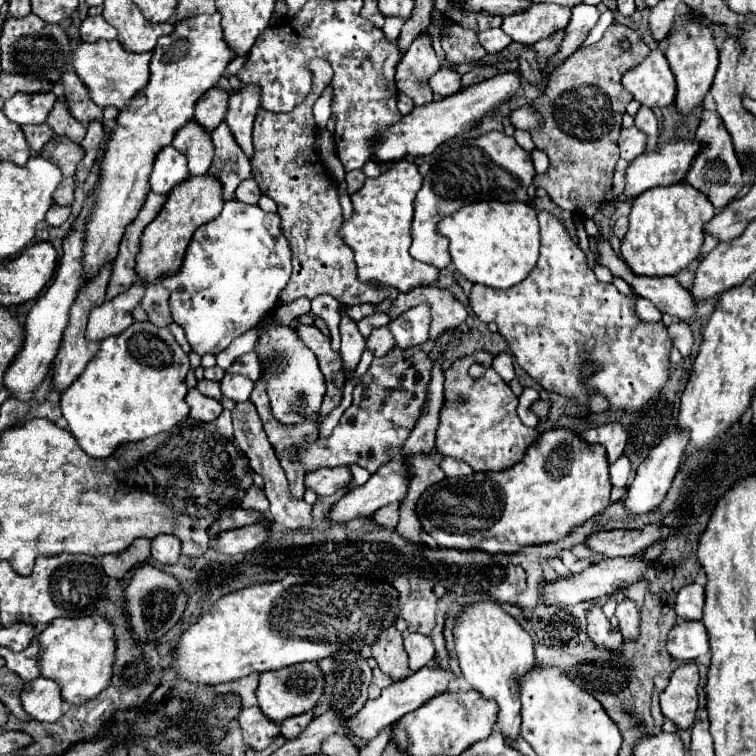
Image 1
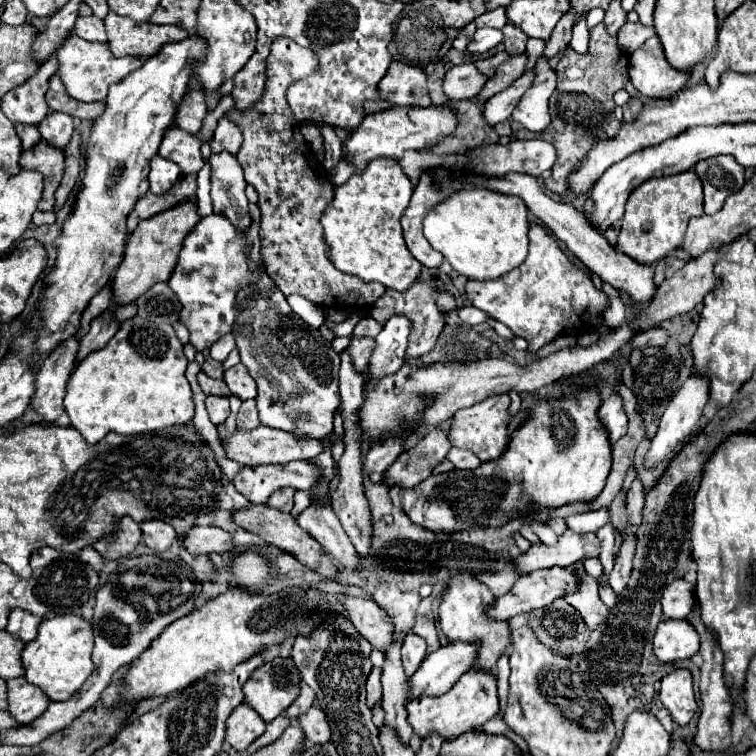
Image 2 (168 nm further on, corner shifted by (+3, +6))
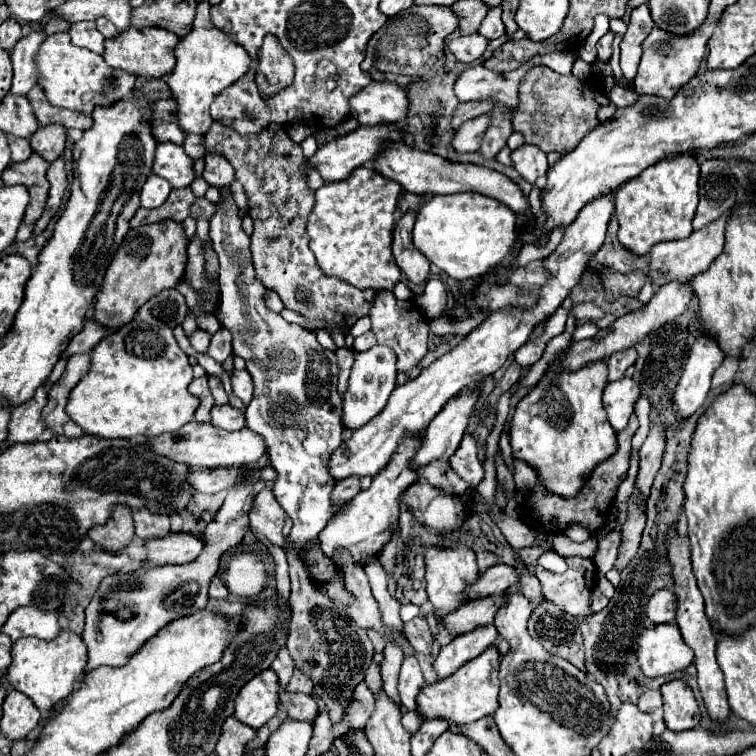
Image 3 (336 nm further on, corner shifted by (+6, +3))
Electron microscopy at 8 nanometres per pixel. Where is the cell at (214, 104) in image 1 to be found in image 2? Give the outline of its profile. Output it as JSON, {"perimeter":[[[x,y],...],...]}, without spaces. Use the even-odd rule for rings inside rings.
{"perimeter":[[[187,91],[177,107],[177,127],[195,135],[201,129],[205,111],[205,97],[201,97],[201,91]]]}

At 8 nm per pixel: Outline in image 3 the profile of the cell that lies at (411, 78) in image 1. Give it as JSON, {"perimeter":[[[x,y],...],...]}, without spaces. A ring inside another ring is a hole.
{"perimeter":[[[372,82],[350,100],[352,116],[360,124],[402,122],[408,116],[410,100],[404,86],[396,82]]]}

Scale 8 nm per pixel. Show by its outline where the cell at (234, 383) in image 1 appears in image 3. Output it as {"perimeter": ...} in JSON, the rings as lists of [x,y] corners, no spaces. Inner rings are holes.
{"perimeter":[[[234,370],[232,372],[232,392],[244,402],[250,404],[252,400],[252,380],[246,370]]]}

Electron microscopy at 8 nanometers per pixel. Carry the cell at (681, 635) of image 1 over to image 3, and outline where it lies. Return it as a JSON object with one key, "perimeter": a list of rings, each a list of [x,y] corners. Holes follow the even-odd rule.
{"perimeter":[[[658,624],[642,632],[638,640],[638,664],[650,678],[684,670],[694,660],[676,624]]]}

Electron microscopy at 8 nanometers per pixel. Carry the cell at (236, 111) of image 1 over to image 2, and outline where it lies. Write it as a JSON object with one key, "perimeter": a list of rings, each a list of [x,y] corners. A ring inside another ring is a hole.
{"perimeter":[[[227,117],[219,119],[219,125],[215,129],[215,139],[211,141],[211,151],[213,153],[221,153],[227,151],[231,155],[235,155],[241,147],[241,131],[237,129],[237,125],[233,125],[233,121],[229,121]]]}

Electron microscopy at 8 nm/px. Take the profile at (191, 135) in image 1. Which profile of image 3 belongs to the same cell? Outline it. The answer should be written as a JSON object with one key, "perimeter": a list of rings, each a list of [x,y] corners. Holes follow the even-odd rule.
{"perimeter":[[[158,144],[154,158],[154,174],[166,178],[172,188],[190,186],[194,176],[194,160],[176,144]]]}

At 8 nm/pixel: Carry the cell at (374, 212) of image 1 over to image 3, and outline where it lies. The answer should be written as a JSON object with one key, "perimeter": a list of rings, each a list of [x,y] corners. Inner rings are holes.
{"perimeter":[[[356,168],[352,176],[340,182],[324,184],[316,190],[316,204],[314,212],[308,218],[308,236],[310,236],[310,250],[316,254],[318,266],[326,276],[336,276],[346,280],[356,288],[372,288],[372,290],[392,290],[394,284],[402,280],[402,268],[394,264],[392,256],[392,232],[394,232],[394,212],[398,208],[398,196],[402,192],[400,184],[394,180],[386,180],[380,172],[372,168]]]}

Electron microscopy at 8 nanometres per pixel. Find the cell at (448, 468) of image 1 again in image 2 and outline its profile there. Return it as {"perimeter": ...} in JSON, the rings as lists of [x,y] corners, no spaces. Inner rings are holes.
{"perimeter":[[[453,447],[449,451],[447,459],[455,465],[455,469],[469,469],[471,471],[471,469],[477,469],[481,465],[481,461],[475,453],[471,453],[467,449],[457,449],[457,447]]]}

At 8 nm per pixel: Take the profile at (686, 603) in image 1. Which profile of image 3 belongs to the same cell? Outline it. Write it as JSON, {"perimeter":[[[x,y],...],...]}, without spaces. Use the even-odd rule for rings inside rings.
{"perimeter":[[[664,588],[654,592],[654,596],[648,600],[646,604],[646,616],[654,622],[654,624],[664,624],[664,622],[674,622],[676,616],[676,604],[678,598],[674,596],[672,590]]]}

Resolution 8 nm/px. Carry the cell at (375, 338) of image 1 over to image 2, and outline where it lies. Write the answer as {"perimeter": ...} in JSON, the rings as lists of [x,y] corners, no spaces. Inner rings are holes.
{"perimeter":[[[351,339],[349,347],[347,347],[347,353],[351,355],[351,363],[355,367],[357,373],[365,373],[367,369],[367,363],[369,363],[369,353],[373,351],[373,339]]]}

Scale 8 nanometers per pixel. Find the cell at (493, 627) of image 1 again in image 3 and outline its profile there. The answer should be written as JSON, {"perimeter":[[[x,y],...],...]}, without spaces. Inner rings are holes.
{"perimeter":[[[456,544],[452,548],[442,548],[442,546],[428,546],[426,550],[426,592],[428,598],[434,606],[436,618],[442,620],[446,614],[458,610],[462,604],[466,604],[466,588],[478,580],[478,566],[476,566],[476,556],[466,548],[464,544]]]}

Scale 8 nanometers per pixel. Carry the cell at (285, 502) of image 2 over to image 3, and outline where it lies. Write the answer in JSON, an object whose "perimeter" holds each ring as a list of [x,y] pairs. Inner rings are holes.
{"perimeter":[[[266,486],[262,492],[258,492],[254,500],[254,508],[250,512],[250,526],[264,534],[272,544],[282,546],[286,540],[282,536],[282,526],[286,520],[286,512],[282,512],[282,506],[272,494],[272,486]]]}

